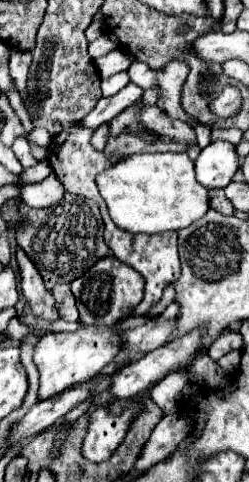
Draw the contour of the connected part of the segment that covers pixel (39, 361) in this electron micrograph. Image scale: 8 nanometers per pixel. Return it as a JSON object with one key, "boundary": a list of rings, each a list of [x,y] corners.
{"boundary":[[[83,326],[77,332],[61,332],[43,336],[33,354],[33,364],[39,372],[37,400],[49,400],[73,386],[77,382],[87,382],[105,364],[109,364],[121,352],[121,334],[115,334],[109,326]]]}

